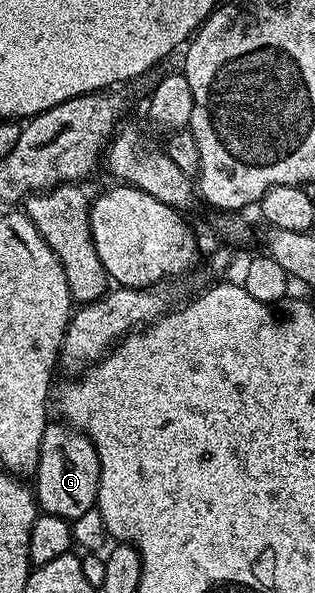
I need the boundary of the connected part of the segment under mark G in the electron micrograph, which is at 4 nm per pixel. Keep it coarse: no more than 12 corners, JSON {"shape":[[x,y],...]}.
{"shape":[[46,423],[35,499],[75,521],[95,508],[101,459],[89,437]]}

